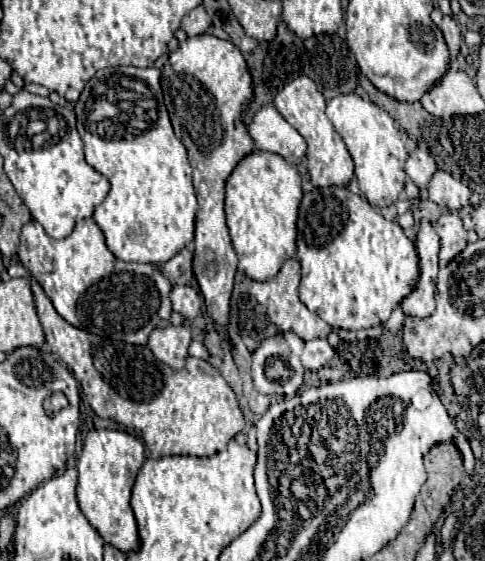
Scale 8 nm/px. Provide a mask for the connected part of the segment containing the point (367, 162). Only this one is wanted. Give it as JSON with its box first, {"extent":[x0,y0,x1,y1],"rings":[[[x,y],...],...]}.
{"extent":[327,94,407,208],"rings":[[[341,94],[327,102],[327,118],[341,134],[353,162],[355,178],[361,192],[377,208],[393,206],[405,188],[405,160],[407,160],[407,132],[403,132],[387,112],[357,94]]]}

